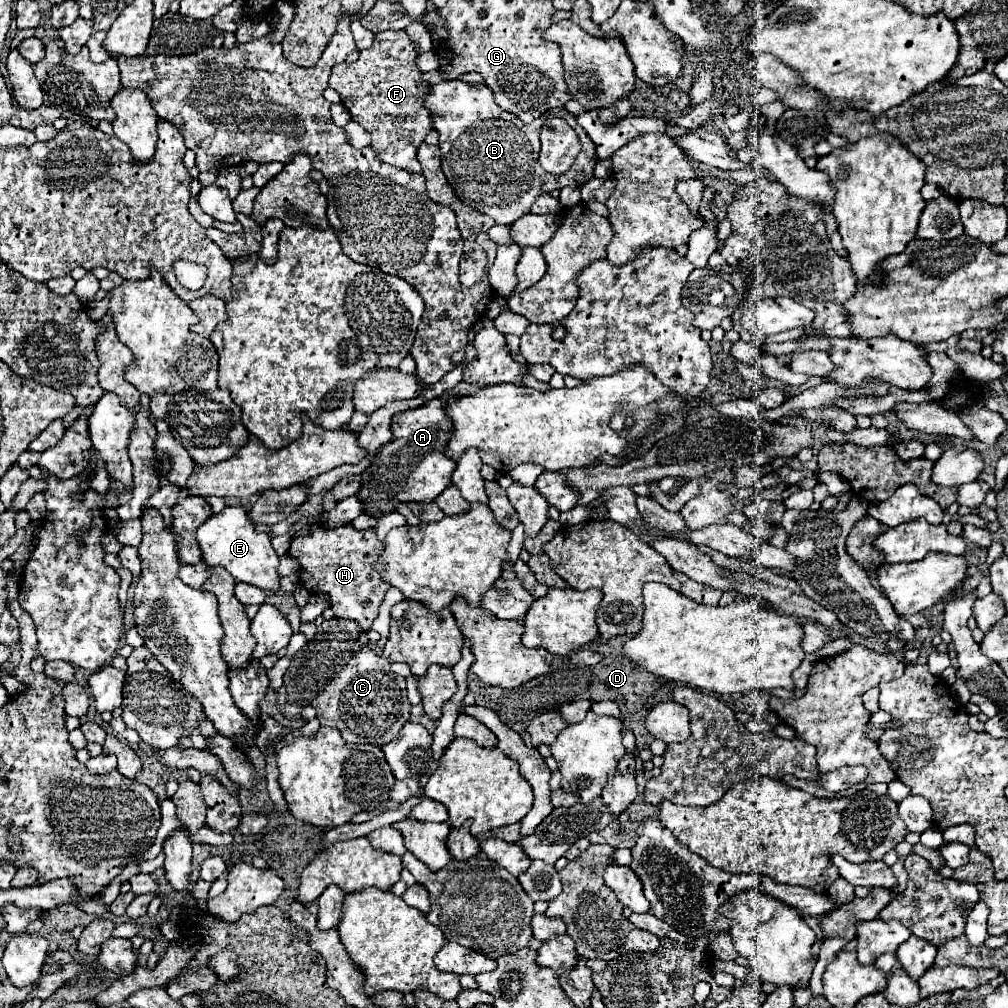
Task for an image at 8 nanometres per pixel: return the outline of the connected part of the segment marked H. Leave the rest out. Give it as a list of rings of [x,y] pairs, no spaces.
[[[342,525],[338,529],[316,527],[312,535],[294,537],[290,543],[290,555],[302,565],[300,579],[304,587],[318,587],[318,591],[310,593],[326,593],[330,597],[330,607],[334,615],[358,621],[362,631],[370,631],[374,619],[378,617],[378,609],[384,601],[384,595],[390,589],[372,567],[372,563],[378,561],[380,551],[382,541],[378,541],[374,529],[356,531],[350,525]]]

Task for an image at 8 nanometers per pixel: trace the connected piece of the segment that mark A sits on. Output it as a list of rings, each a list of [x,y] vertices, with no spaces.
[[[448,395],[436,397],[418,409],[410,409],[392,417],[392,441],[380,447],[372,465],[362,473],[358,499],[362,501],[362,511],[366,515],[378,519],[396,511],[398,503],[434,501],[450,485],[450,475],[456,463],[444,455],[444,447],[452,431],[452,423],[444,413],[448,399]]]

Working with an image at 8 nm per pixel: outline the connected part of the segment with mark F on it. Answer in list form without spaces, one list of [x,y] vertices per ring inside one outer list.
[[[382,31],[374,37],[372,47],[360,51],[356,63],[338,63],[330,71],[330,87],[340,93],[352,121],[360,123],[372,135],[376,155],[384,163],[408,173],[422,171],[416,149],[432,129],[430,111],[422,105],[428,85],[420,81],[420,71],[414,67],[416,57],[416,47],[406,31]]]

